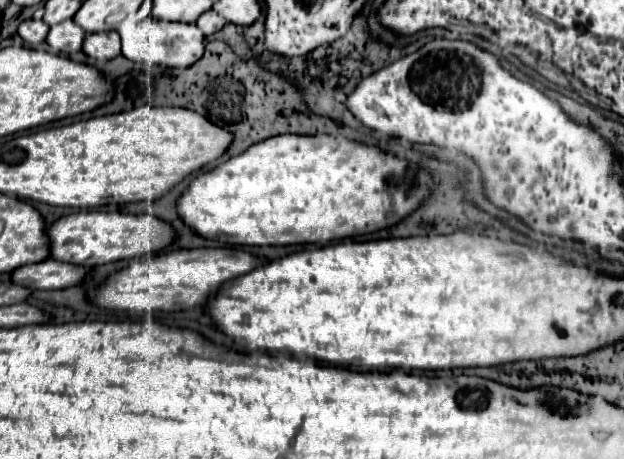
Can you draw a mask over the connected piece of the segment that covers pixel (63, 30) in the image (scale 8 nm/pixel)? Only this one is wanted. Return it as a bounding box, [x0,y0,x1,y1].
[46,20,86,54]

